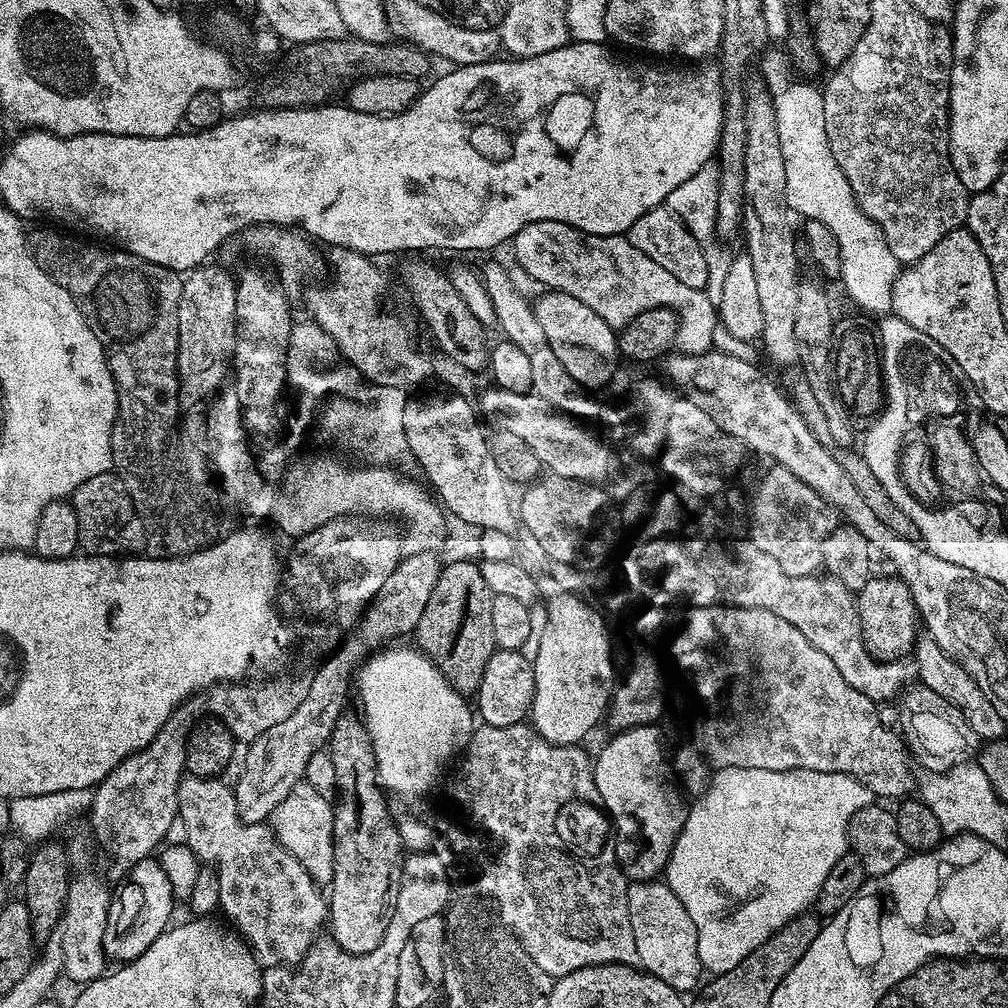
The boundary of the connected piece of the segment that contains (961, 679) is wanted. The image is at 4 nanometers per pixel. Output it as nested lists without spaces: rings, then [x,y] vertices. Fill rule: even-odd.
[[[924,634],[915,641],[914,663],[919,683],[925,688],[934,690],[934,694],[942,694],[946,702],[958,706],[962,718],[966,718],[970,730],[974,730],[977,738],[987,742],[1001,739],[1005,735],[1006,721],[1002,718],[1002,714],[998,714],[998,710],[994,710],[994,702],[990,702],[990,698],[982,694],[982,686],[978,686],[975,678],[957,660],[950,658],[950,654],[946,654],[946,650],[942,650],[942,646],[938,646],[938,642],[934,642],[932,636]]]

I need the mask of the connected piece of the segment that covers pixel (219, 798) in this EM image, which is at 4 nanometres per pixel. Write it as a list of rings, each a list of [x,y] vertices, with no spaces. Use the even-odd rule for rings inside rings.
[[[185,775],[178,786],[178,806],[180,807],[179,815],[186,822],[186,845],[190,851],[195,854],[201,865],[207,866],[211,871],[216,872],[218,880],[218,898],[220,899],[219,911],[224,911],[223,919],[243,938],[249,950],[252,952],[256,963],[261,969],[279,968],[281,966],[295,966],[300,963],[303,956],[310,950],[310,946],[321,935],[320,927],[325,927],[328,920],[328,901],[325,893],[320,893],[321,885],[313,880],[300,863],[280,845],[276,839],[276,833],[272,831],[267,823],[261,824],[244,824],[238,816],[237,807],[235,806],[235,794],[229,785],[224,784],[220,778],[205,778],[203,776]]]

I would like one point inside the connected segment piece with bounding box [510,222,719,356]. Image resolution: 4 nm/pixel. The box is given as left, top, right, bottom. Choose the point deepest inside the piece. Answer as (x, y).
(609, 273)

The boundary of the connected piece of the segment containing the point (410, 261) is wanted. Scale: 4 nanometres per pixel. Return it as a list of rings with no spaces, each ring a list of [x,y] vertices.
[[[412,254],[400,264],[400,280],[412,299],[418,315],[424,319],[426,327],[432,331],[436,344],[452,360],[457,360],[468,372],[484,372],[488,366],[490,340],[484,337],[486,328],[470,312],[459,292],[454,290],[449,277],[439,272],[434,265],[424,261],[419,255]]]

